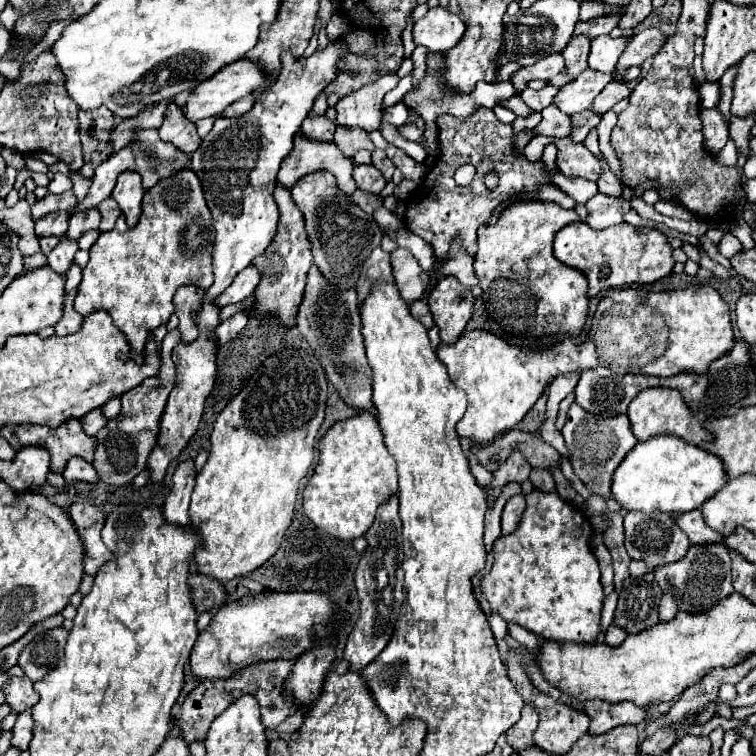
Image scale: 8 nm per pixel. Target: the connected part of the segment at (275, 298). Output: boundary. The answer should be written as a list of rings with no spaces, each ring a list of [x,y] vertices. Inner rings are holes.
[[[276,184],[274,200],[280,208],[278,234],[270,242],[270,246],[264,250],[264,254],[258,256],[258,260],[254,260],[254,266],[258,266],[262,280],[260,280],[258,288],[254,290],[254,296],[256,296],[254,310],[248,314],[250,316],[276,314],[284,324],[294,326],[298,304],[302,302],[306,274],[308,274],[308,268],[312,264],[312,252],[310,252],[310,240],[306,236],[306,230],[302,224],[302,212],[298,212],[298,206],[294,204],[290,190],[286,190],[282,184]]]

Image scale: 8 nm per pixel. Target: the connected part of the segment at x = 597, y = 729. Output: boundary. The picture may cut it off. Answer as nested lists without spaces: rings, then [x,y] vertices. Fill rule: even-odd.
[[[600,698],[586,700],[584,712],[590,716],[590,728],[588,734],[600,736],[620,724],[638,724],[646,718],[644,708],[634,706],[632,702],[606,702]]]

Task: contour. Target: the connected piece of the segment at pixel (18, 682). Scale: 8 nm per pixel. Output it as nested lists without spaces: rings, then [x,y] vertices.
[[[28,676],[12,678],[10,684],[4,688],[4,692],[6,692],[6,702],[16,712],[24,712],[38,702],[38,692],[34,690],[34,682],[30,682]]]

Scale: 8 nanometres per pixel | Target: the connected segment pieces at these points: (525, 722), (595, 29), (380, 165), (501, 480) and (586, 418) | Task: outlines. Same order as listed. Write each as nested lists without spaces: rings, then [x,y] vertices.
[[[528,702],[522,708],[522,718],[506,732],[506,738],[508,738],[510,746],[514,748],[514,752],[520,752],[522,748],[534,746],[532,734],[534,734],[534,728],[536,726],[538,726],[538,712],[536,712],[534,704]]]
[[[612,14],[612,16],[600,16],[600,18],[594,18],[594,20],[588,20],[588,22],[578,22],[578,28],[574,34],[590,34],[590,38],[596,38],[600,34],[610,34],[610,30],[614,26],[618,26],[620,22],[620,16],[622,14]]]
[[[374,148],[374,152],[372,152],[372,164],[374,164],[388,180],[392,178],[392,172],[396,170],[394,162],[390,162],[390,158],[386,156],[386,152],[380,150],[380,148]]]
[[[512,450],[510,460],[506,460],[506,462],[492,474],[494,480],[492,480],[492,486],[490,486],[488,504],[490,504],[490,506],[494,504],[496,496],[500,494],[500,488],[502,488],[506,482],[512,482],[512,480],[524,482],[524,480],[528,480],[530,472],[532,472],[532,466],[526,462],[524,454],[522,454],[520,450]]]
[[[578,404],[570,406],[568,422],[562,428],[562,436],[566,440],[566,446],[570,450],[570,462],[576,472],[576,476],[590,488],[592,494],[600,494],[602,498],[610,498],[612,492],[612,474],[622,462],[622,458],[636,446],[636,436],[630,428],[630,418],[616,416],[616,418],[598,418],[586,410],[582,410]]]

